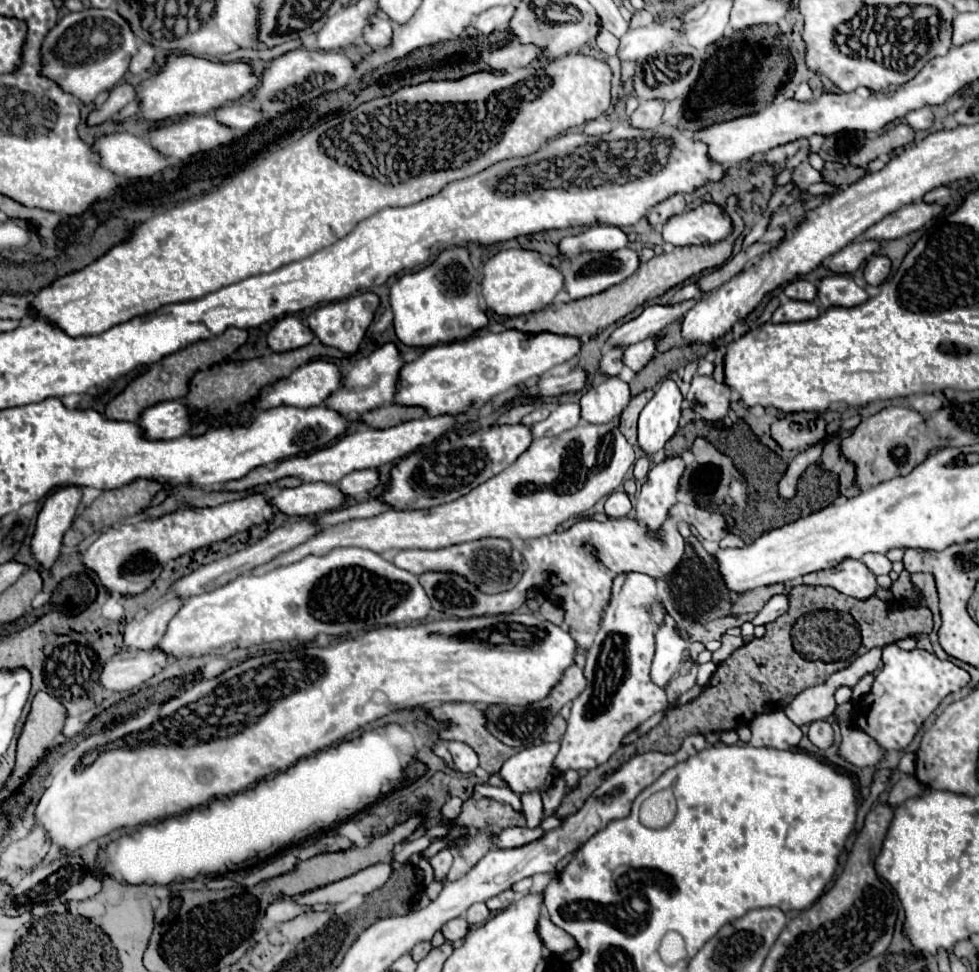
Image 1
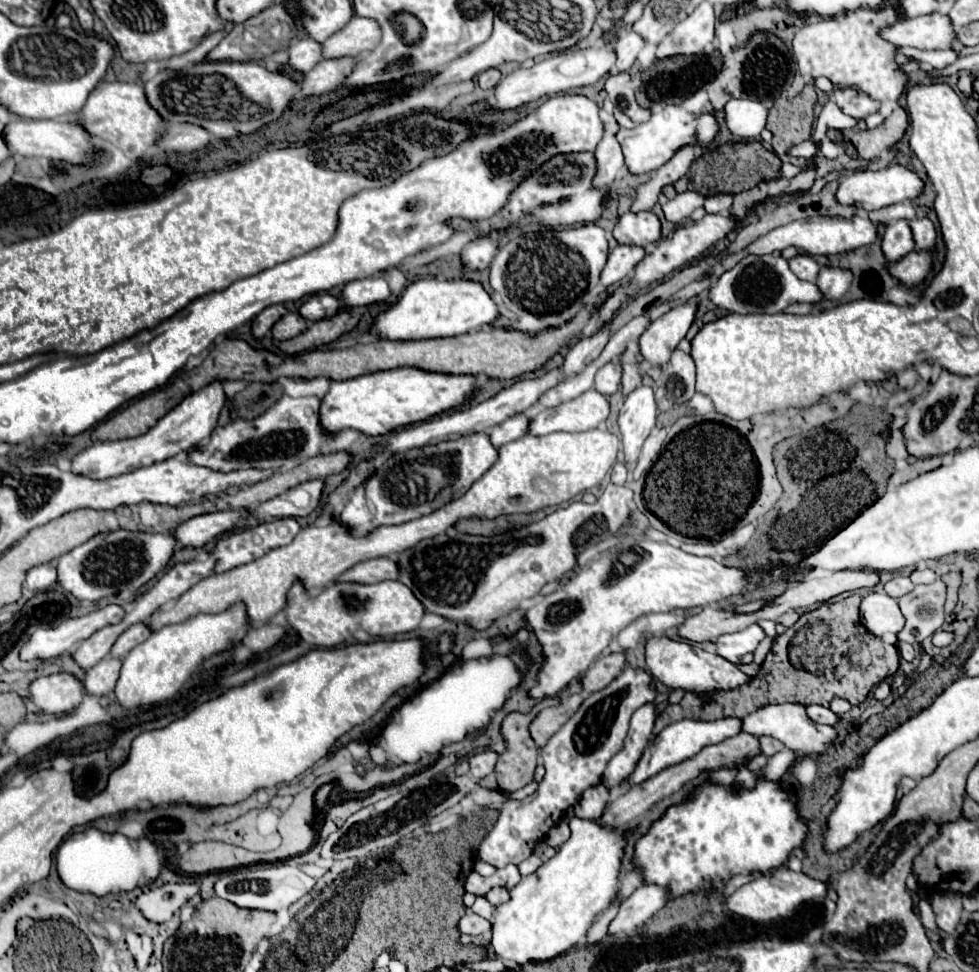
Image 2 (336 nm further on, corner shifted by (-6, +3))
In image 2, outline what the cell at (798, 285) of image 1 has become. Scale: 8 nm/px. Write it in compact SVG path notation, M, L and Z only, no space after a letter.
M801 253L801 255L795 255L793 259L789 259L789 267L799 279L805 279L805 281L815 281L817 273L819 273L817 261L807 253Z

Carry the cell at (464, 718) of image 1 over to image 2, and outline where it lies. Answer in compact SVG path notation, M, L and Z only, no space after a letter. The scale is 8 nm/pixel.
M543 699L543 701L539 701L531 713L525 713L525 715L523 713L509 713L505 717L501 733L503 733L503 737L507 741L507 751L503 755L499 755L495 771L479 781L481 787L495 789L495 791L505 791L505 793L515 793L517 789L521 789L521 787L525 787L527 783L533 781L533 773L535 773L537 759L539 759L539 747L535 745L535 741L529 735L529 725L537 717L537 713L543 707L549 707L549 705L557 705L557 699Z

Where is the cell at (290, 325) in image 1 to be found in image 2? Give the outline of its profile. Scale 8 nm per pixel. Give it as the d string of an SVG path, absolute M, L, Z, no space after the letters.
M287 313L273 325L271 333L273 333L275 341L285 341L285 339L291 339L291 337L303 333L305 329L307 329L307 323L299 313Z

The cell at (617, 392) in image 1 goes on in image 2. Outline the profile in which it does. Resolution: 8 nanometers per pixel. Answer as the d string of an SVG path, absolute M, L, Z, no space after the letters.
M595 389L581 393L579 397L565 401L551 409L541 409L529 423L529 435L549 435L555 431L589 431L603 423L609 415L609 401Z

